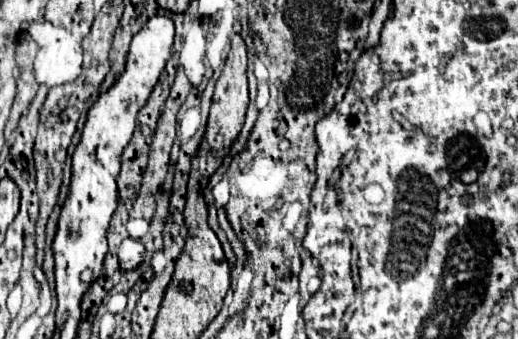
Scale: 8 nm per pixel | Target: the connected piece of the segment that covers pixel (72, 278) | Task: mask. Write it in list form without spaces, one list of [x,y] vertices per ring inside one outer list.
[[[153,16],[147,24],[133,36],[127,64],[117,82],[101,94],[87,112],[85,126],[81,132],[81,142],[73,152],[73,174],[69,184],[69,196],[61,210],[57,232],[53,238],[53,258],[55,258],[55,280],[57,280],[57,300],[61,312],[69,316],[79,312],[79,302],[91,281],[101,276],[103,258],[107,254],[107,228],[109,220],[117,208],[117,184],[115,178],[121,166],[121,152],[129,144],[137,112],[145,106],[153,86],[157,84],[167,60],[173,54],[175,26],[167,16]]]

